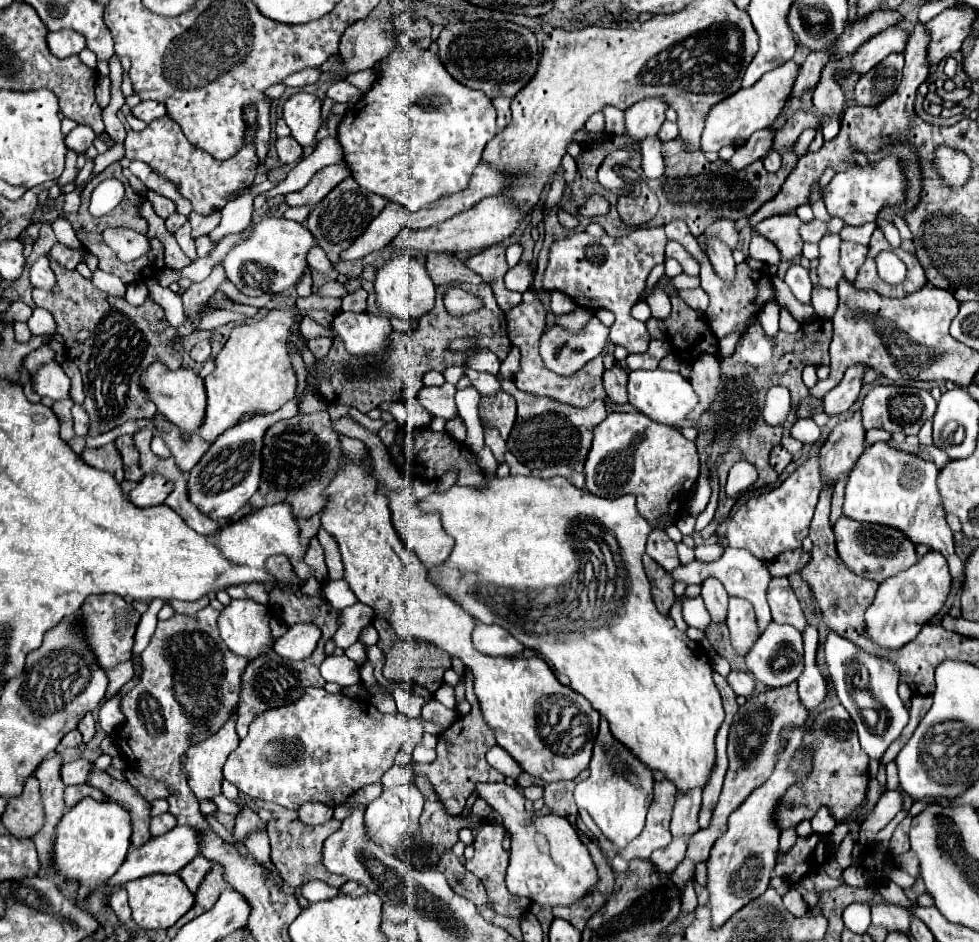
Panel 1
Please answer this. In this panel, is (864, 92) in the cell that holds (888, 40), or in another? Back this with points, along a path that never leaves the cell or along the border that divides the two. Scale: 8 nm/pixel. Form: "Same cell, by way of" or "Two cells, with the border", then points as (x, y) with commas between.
Two cells, with the border (861, 75), (869, 72), (874, 66), (877, 66), (882, 60), (890, 56), (890, 54), (903, 53)

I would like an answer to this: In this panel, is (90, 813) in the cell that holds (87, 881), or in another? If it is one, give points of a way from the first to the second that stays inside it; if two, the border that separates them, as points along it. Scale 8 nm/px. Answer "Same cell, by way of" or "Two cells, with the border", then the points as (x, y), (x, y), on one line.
Same cell, by way of (82, 845)

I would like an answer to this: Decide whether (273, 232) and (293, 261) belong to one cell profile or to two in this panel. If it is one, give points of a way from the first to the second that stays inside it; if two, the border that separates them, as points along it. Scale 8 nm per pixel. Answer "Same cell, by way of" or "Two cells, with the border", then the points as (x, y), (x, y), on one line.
Same cell, by way of (290, 261)

